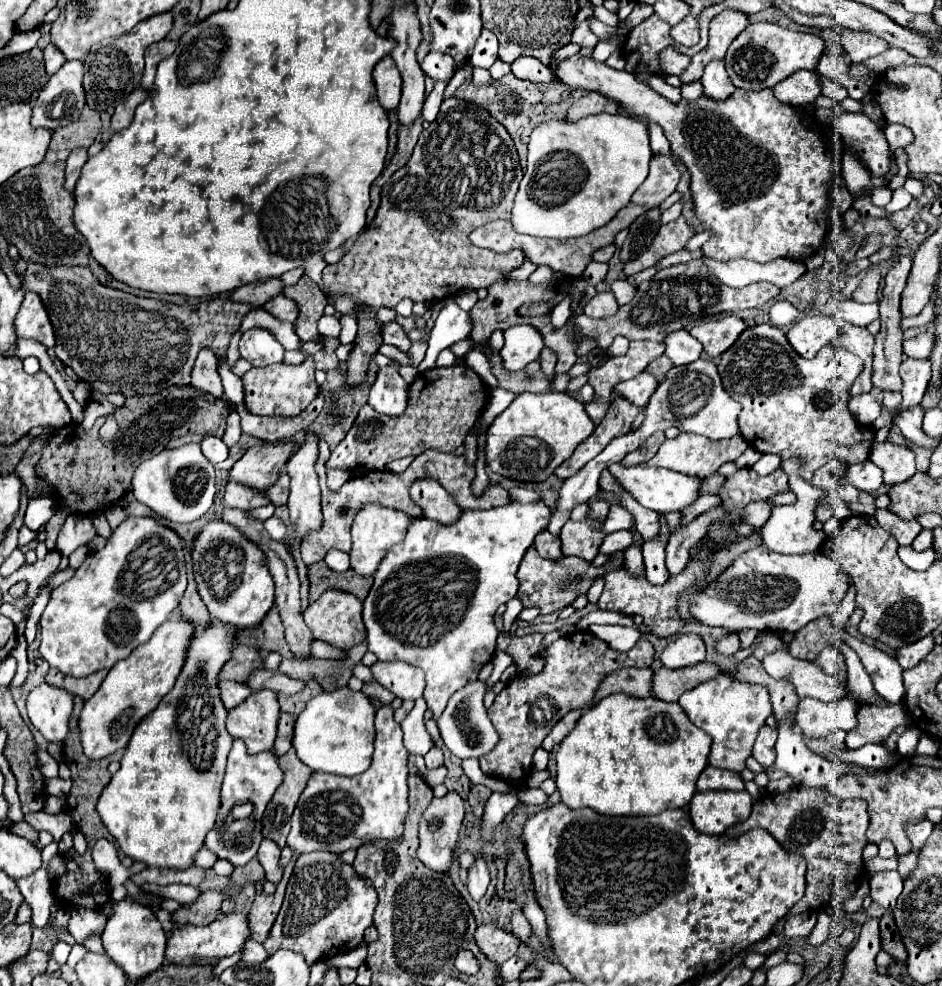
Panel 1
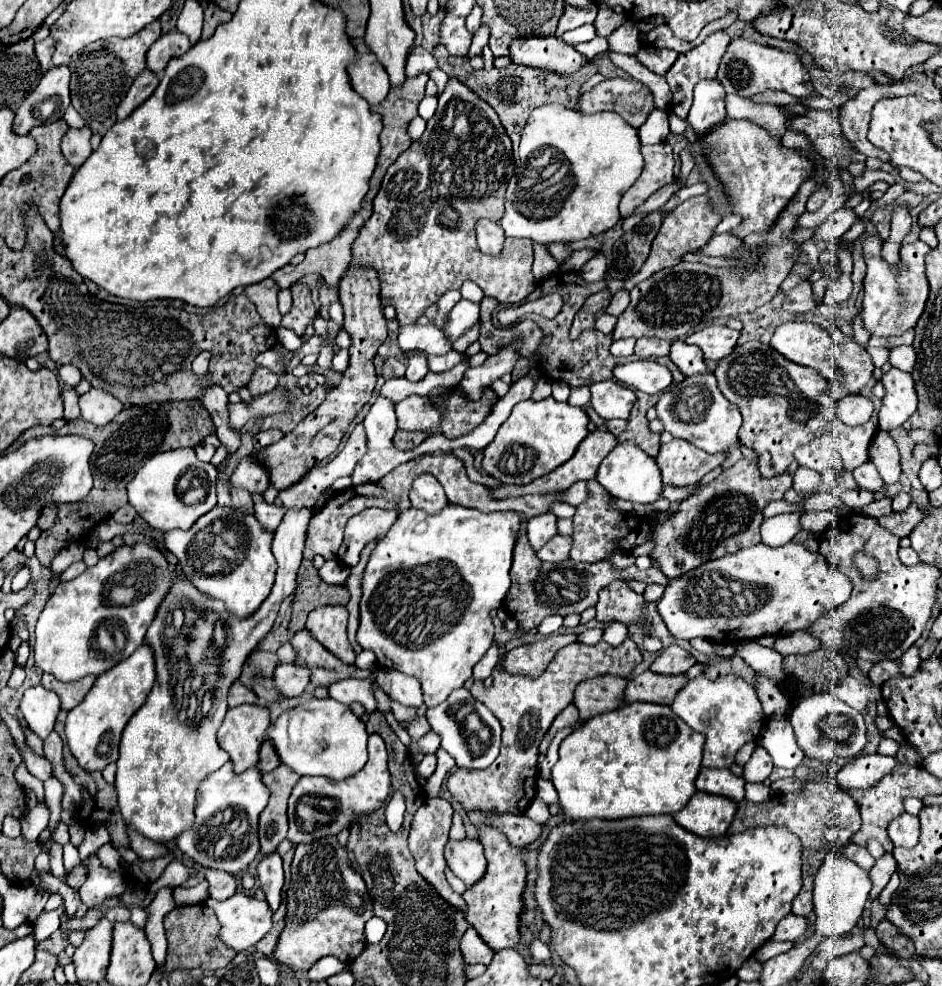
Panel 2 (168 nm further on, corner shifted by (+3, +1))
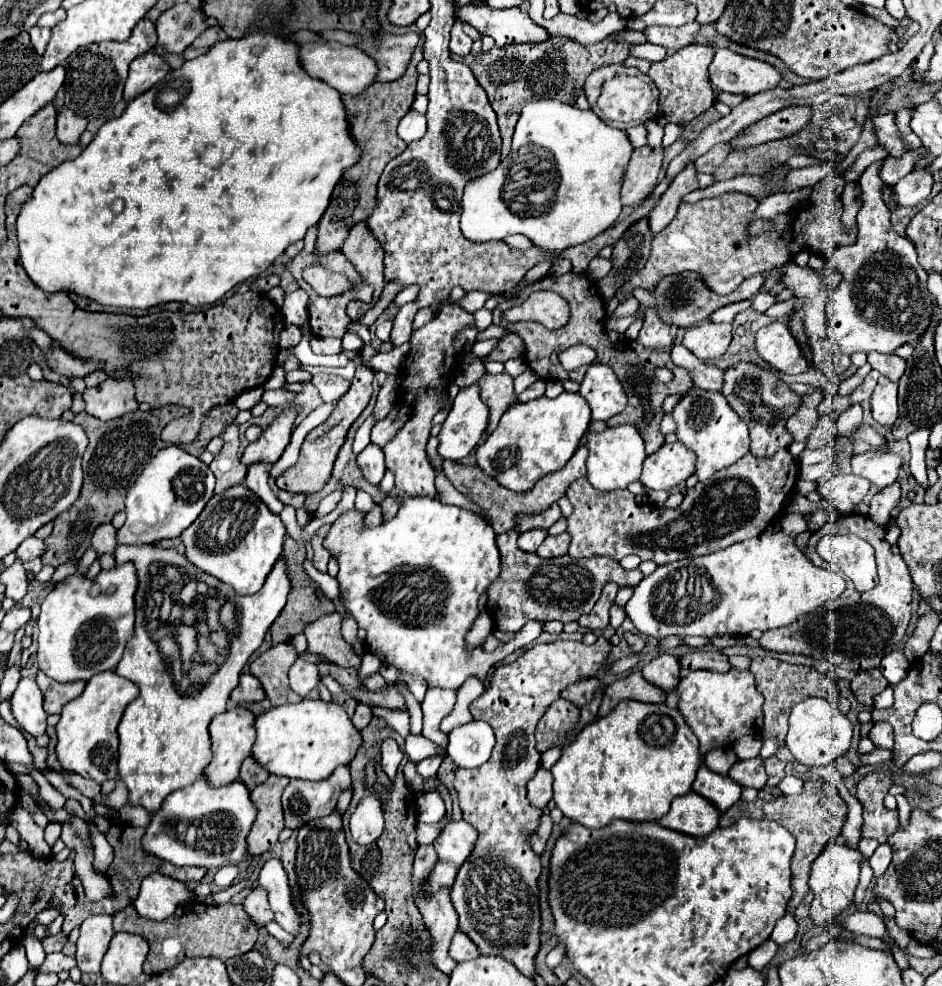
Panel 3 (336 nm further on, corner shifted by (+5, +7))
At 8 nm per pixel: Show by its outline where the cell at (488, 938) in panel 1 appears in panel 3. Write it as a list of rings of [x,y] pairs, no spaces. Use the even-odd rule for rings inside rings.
[[[456,931],[452,945],[450,945],[450,957],[454,961],[468,961],[468,959],[476,959],[480,955],[480,951],[476,949],[474,943],[470,943],[470,939],[466,937],[466,933]]]

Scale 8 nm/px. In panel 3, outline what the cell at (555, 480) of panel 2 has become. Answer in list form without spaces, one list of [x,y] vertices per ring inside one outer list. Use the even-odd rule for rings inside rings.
[[[586,445],[584,447],[578,447],[576,453],[572,455],[572,459],[566,463],[564,469],[556,471],[556,473],[550,473],[548,477],[542,477],[534,489],[530,489],[528,493],[514,493],[510,489],[504,489],[500,487],[492,477],[488,477],[478,465],[462,465],[462,463],[454,463],[454,461],[444,461],[442,463],[442,469],[444,469],[444,475],[448,477],[448,481],[466,497],[470,497],[474,503],[478,503],[484,511],[488,511],[490,515],[490,523],[494,527],[496,533],[506,533],[510,529],[516,529],[516,519],[520,515],[538,515],[542,513],[544,509],[548,509],[552,503],[556,503],[564,493],[566,489],[570,487],[570,483],[574,483],[576,479],[580,479],[582,475],[586,475],[586,457],[588,457],[588,449]]]

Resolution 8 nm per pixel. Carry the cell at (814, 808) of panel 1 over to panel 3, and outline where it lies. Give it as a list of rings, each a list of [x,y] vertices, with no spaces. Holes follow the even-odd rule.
[[[806,781],[800,795],[778,797],[778,799],[772,799],[772,801],[756,799],[752,803],[738,801],[736,805],[732,805],[728,811],[724,811],[720,815],[720,827],[730,827],[740,817],[772,819],[772,821],[780,823],[782,827],[786,827],[796,837],[796,851],[794,851],[794,857],[792,857],[792,863],[790,863],[794,895],[792,895],[792,899],[788,903],[788,911],[792,913],[796,909],[796,905],[802,901],[804,893],[808,891],[810,865],[814,863],[818,853],[822,853],[822,849],[828,843],[832,843],[842,833],[842,825],[846,821],[846,813],[848,813],[848,807],[846,807],[844,799],[840,797],[840,793],[838,793],[838,789],[834,785],[830,785],[826,781]]]

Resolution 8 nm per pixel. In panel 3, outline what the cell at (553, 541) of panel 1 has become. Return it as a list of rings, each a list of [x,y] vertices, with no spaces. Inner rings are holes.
[[[562,533],[562,535],[556,535],[556,537],[546,537],[544,543],[538,547],[536,555],[542,557],[542,559],[550,559],[550,557],[560,557],[560,555],[566,555],[568,553],[568,545],[570,545],[570,535],[568,533]]]

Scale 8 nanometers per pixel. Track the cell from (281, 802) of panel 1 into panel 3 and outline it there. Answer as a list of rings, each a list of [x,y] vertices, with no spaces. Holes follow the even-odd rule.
[[[268,777],[250,793],[250,799],[258,809],[258,815],[246,839],[248,855],[258,857],[278,841],[278,835],[284,829],[280,797],[286,785],[288,777]]]

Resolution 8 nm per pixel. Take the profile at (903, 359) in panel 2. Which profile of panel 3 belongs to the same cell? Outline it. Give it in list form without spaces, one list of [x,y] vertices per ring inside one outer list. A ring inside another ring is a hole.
[[[870,353],[868,363],[872,369],[876,369],[880,375],[888,377],[894,383],[900,381],[906,367],[906,361],[900,359],[898,355],[880,355],[880,353]]]

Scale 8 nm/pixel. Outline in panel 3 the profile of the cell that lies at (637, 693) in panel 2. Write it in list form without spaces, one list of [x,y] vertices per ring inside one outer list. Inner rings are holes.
[[[630,673],[628,677],[608,685],[596,719],[606,717],[620,701],[626,701],[626,699],[634,699],[642,703],[664,703],[664,693],[658,693],[658,687],[650,685],[640,673]]]

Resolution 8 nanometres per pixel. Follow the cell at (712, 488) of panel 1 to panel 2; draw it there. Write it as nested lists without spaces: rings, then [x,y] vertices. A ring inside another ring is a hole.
[[[666,485],[664,487],[664,497],[668,499],[668,501],[686,501],[694,491],[698,489],[698,485],[690,485],[690,487],[670,487],[670,485]]]

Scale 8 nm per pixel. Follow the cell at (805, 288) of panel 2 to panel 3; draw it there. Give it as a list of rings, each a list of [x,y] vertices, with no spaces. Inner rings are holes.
[[[758,293],[758,295],[754,295],[754,299],[752,299],[752,309],[754,311],[760,311],[760,313],[764,313],[768,307],[772,307],[774,305],[774,295],[766,295],[766,293]]]

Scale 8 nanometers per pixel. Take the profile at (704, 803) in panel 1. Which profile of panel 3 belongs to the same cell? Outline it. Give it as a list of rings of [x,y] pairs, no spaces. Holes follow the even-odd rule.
[[[692,791],[676,797],[670,805],[670,811],[658,823],[690,837],[702,837],[718,827],[718,819],[720,813],[714,809],[714,805]]]

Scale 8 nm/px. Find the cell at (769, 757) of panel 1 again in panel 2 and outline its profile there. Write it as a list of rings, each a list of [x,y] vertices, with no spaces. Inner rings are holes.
[[[758,745],[750,757],[750,761],[744,765],[744,779],[750,783],[762,783],[772,773],[772,757],[770,753]]]

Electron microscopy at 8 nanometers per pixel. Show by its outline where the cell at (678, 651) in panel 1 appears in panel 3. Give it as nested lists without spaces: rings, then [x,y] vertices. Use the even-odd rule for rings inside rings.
[[[666,653],[652,659],[642,669],[642,677],[648,683],[654,683],[654,687],[658,687],[664,695],[668,695],[672,689],[676,689],[676,685],[680,681],[678,673],[680,673],[678,657],[672,657],[672,655],[666,655]]]

